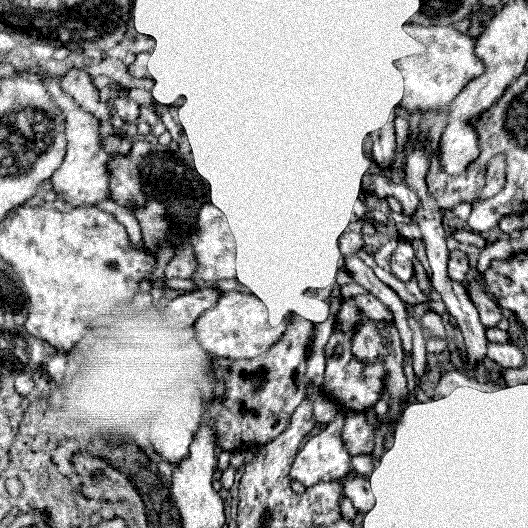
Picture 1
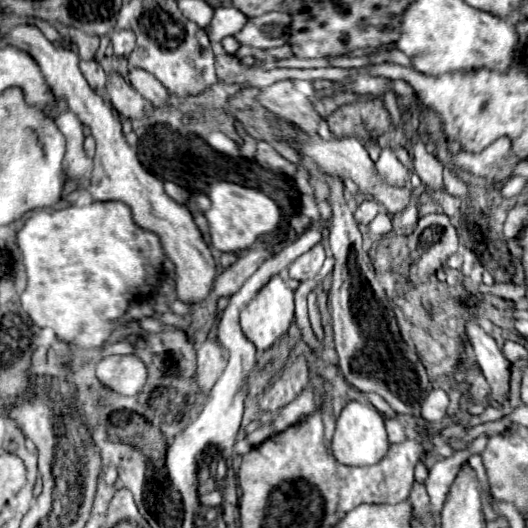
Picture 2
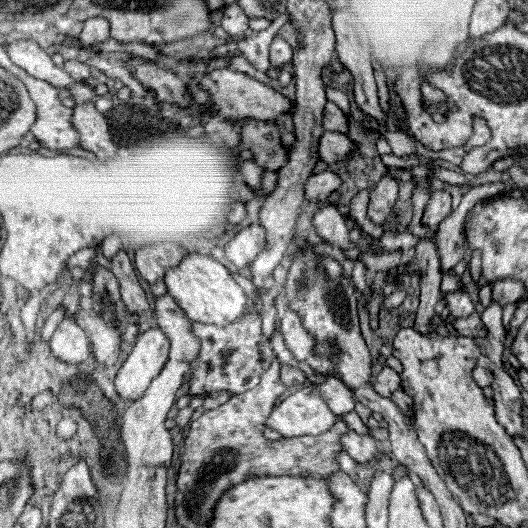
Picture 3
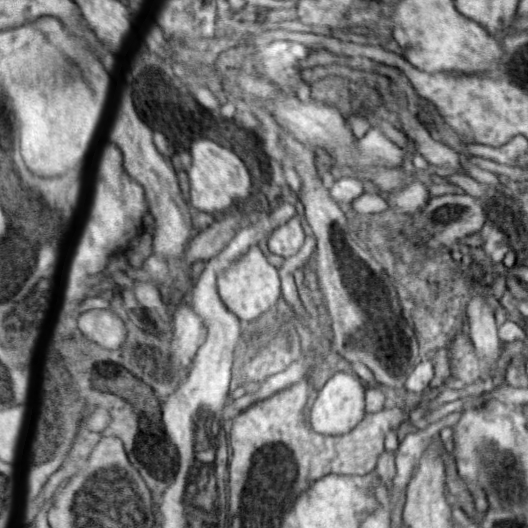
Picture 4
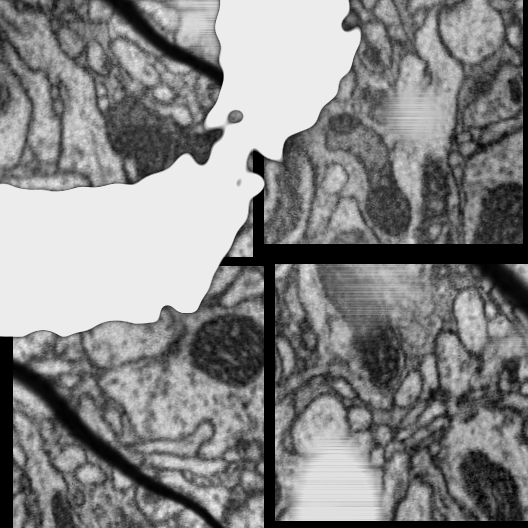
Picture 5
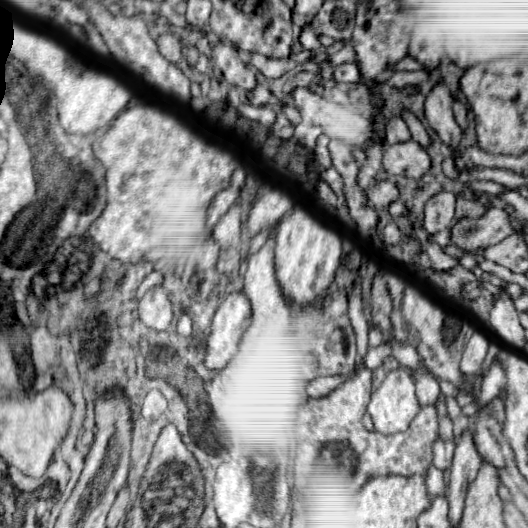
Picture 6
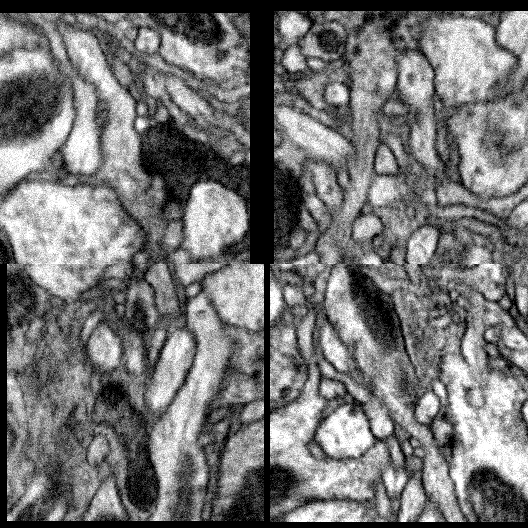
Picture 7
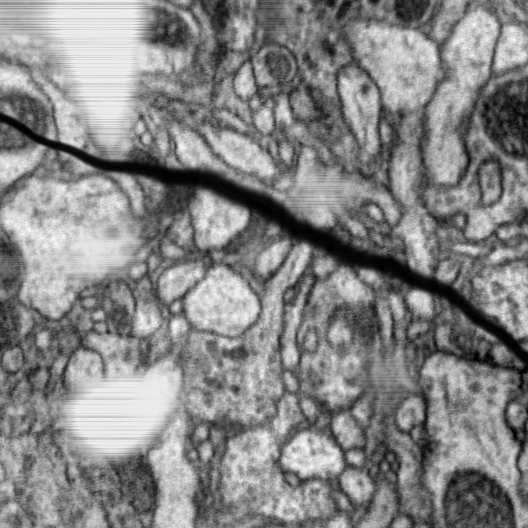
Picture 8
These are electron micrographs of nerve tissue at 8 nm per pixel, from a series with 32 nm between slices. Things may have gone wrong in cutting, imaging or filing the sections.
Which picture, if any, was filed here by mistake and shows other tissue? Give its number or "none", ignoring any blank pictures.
none

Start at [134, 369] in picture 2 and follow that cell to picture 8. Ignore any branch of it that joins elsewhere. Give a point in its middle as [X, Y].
[84, 373]

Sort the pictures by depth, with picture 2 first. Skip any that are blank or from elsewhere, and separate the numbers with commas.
2, 4, 5, 6, 7, 3, 1, 8

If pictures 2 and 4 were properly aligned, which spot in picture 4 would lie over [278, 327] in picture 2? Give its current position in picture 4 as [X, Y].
[263, 302]

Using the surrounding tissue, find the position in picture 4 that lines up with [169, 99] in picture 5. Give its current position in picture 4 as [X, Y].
[187, 78]

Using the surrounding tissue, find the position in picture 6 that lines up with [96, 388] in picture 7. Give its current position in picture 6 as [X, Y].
[145, 348]

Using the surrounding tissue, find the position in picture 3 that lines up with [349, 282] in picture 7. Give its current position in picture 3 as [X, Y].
[309, 267]

